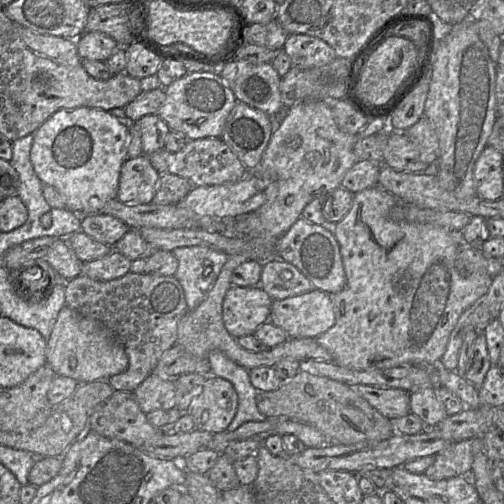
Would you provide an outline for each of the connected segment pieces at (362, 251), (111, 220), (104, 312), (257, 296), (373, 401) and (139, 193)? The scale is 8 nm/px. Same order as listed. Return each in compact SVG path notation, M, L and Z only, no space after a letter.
M376 185L353 194L353 200L348 213L336 223L334 237L339 245L342 264L346 276L346 285L343 290L331 297L335 315L334 325L316 339L317 343L325 348L332 356L333 362L339 366L352 370L383 370L404 365L438 364L446 351L450 334L455 328L459 317L477 299L487 293L492 278L485 273L474 273L467 277L462 276L455 268L456 237L461 231L449 231L446 228L431 224L412 223L408 221L394 222L389 218L389 210L397 204L398 198L390 192Z
M109 214L82 215L81 231L94 240L113 247L130 228Z
M131 272L108 281L94 280L85 275L66 281L65 306L99 322L123 345L128 367L124 372L109 377L107 382L115 391L125 392L134 392L153 371L162 355L176 344L178 323L188 311L183 288L175 276Z
M258 285L231 286L222 303L223 323L235 339L253 335L269 320L273 300Z
M361 384L350 387L389 420L410 413L410 393L403 389L379 388Z
M147 155L127 158L120 171L117 199L125 204L148 204L155 196L159 179L160 173L152 166Z

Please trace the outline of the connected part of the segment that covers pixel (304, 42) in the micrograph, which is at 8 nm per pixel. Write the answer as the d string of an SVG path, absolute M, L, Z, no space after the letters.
M304 34L288 35L282 50L290 58L293 67L321 67L327 65L337 58L337 55L332 47L325 41Z

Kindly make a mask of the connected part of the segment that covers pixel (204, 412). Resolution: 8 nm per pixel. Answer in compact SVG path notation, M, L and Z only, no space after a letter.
M208 376L190 409L195 429L218 434L227 431L238 406L238 396L230 382Z

